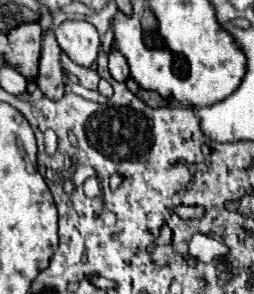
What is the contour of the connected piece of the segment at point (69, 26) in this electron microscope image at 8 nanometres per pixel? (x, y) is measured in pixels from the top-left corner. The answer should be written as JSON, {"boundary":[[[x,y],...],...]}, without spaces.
{"boundary":[[[64,21],[56,31],[58,47],[78,65],[90,67],[98,57],[100,35],[88,21]]]}

